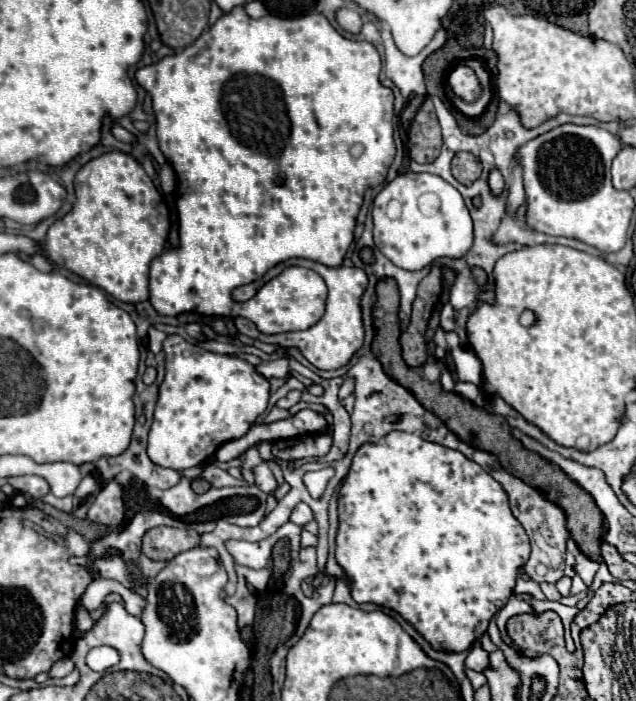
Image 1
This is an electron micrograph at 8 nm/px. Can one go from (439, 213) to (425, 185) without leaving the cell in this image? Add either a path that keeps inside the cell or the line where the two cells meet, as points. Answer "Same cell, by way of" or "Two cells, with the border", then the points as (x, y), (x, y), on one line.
Same cell, by way of (434, 220), (419, 218), (412, 202)

